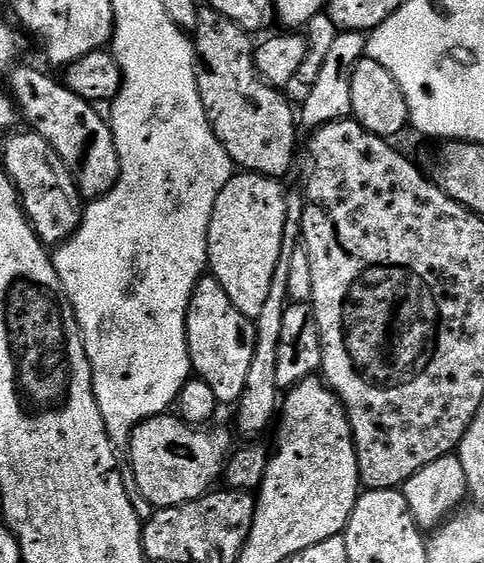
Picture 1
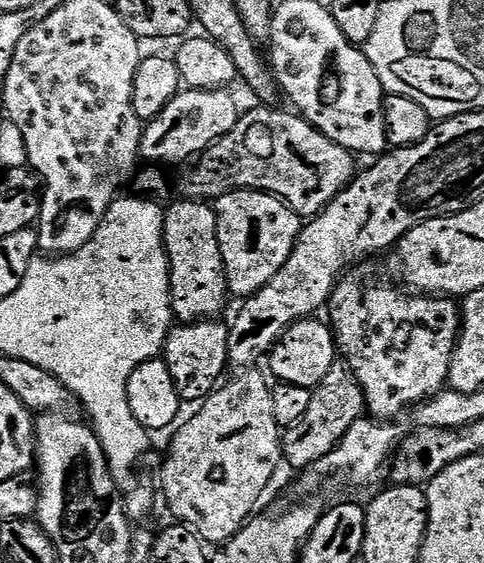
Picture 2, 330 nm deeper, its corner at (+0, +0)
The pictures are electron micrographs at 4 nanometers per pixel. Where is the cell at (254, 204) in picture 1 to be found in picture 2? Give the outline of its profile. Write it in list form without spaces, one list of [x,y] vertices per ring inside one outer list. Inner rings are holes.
[[[249,188],[219,196],[214,201],[214,207],[218,222],[218,246],[222,250],[229,293],[233,297],[240,296],[239,298],[258,294],[258,290],[262,290],[262,286],[266,286],[266,282],[270,282],[270,278],[274,278],[274,274],[278,274],[278,270],[286,266],[286,258],[290,258],[296,240],[300,236],[301,217],[277,196],[271,196],[268,192],[252,192]]]

